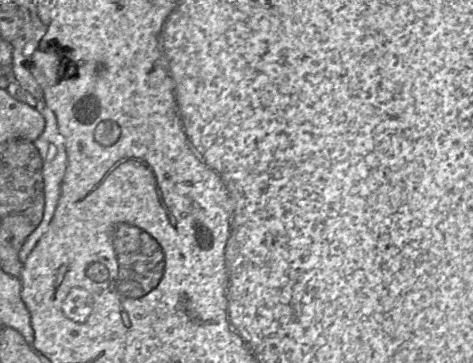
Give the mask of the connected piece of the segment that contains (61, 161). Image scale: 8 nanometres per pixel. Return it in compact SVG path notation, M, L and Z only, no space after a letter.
M43 98L37 100L37 103L34 107L45 119L45 127L43 132L35 141L33 141L43 162L42 173L44 179L45 203L41 222L35 228L35 230L27 237L19 251L19 260L22 264L27 260L39 239L48 229L48 226L54 216L58 204L58 200L62 189L62 181L67 168L67 154L65 143L63 136L61 135L58 129L57 119L54 112L47 106Z

